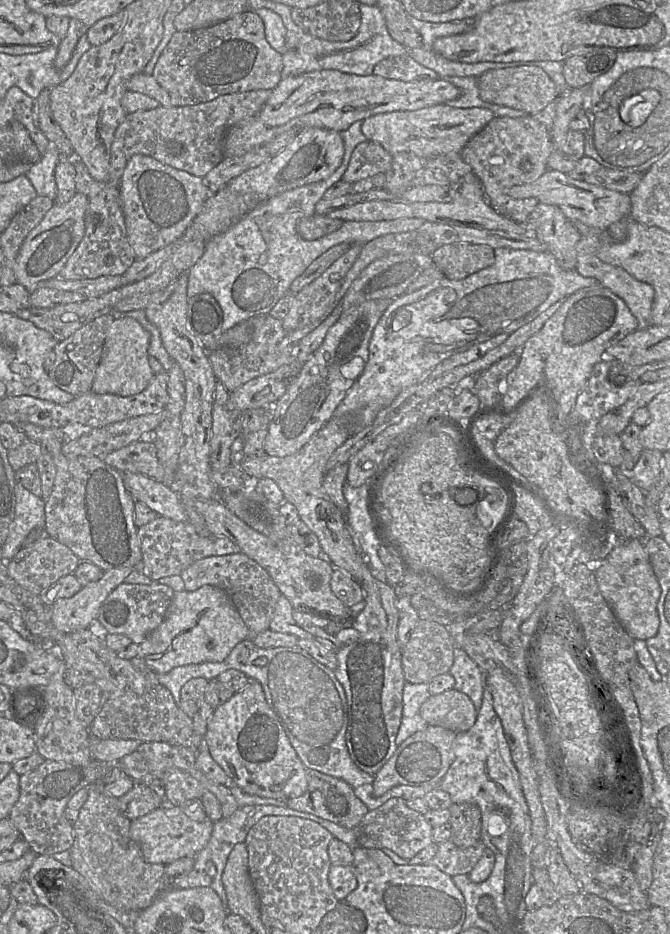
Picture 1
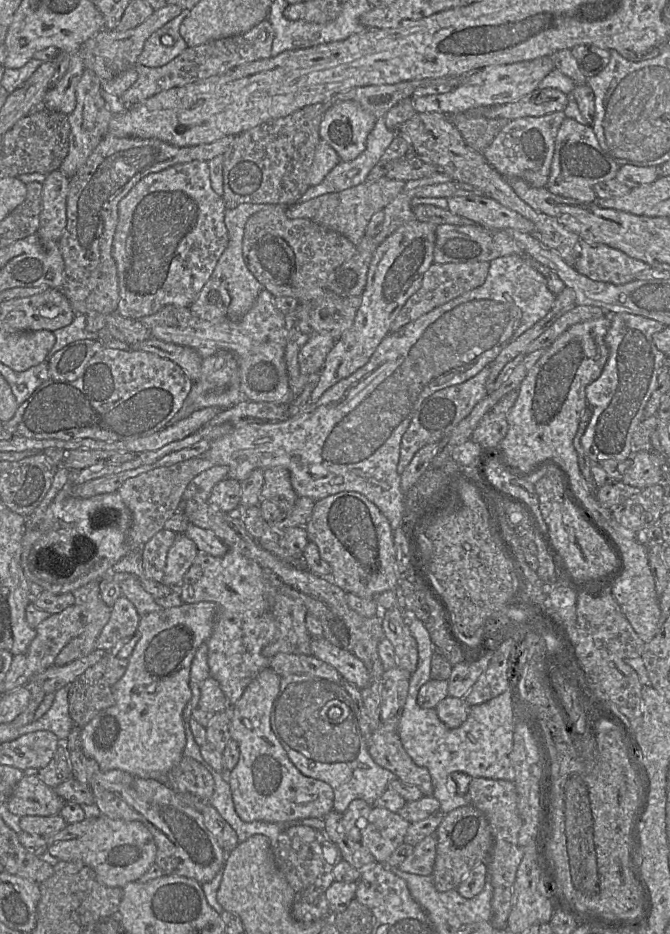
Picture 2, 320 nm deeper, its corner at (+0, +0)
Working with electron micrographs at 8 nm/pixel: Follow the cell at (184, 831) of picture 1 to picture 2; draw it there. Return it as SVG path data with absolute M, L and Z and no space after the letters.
M100 815L94 824L81 836L62 840L48 846L46 850L51 856L61 861L81 862L92 868L97 880L109 887L123 888L127 883L136 882L155 863L157 847L147 827L139 821L124 821Z

